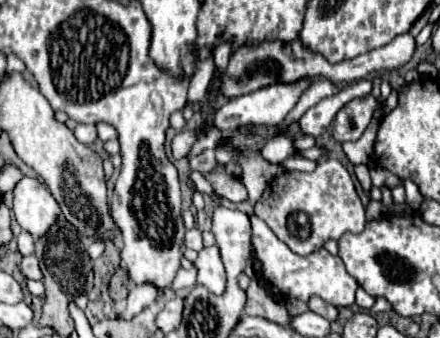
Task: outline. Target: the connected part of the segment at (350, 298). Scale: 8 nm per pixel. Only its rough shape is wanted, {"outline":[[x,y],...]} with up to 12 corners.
{"outline":[[252,215],[254,253],[280,299],[354,303],[338,255],[298,255]]}

